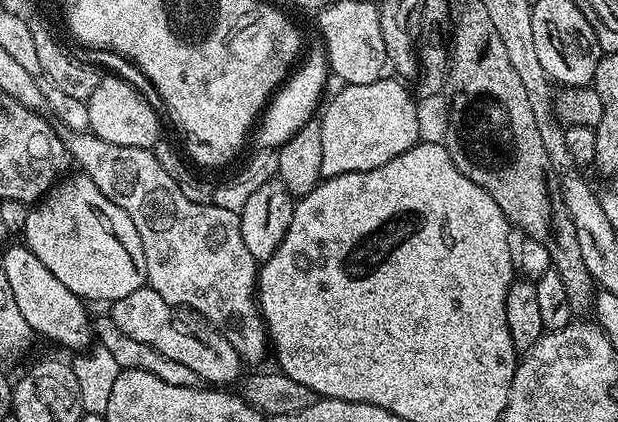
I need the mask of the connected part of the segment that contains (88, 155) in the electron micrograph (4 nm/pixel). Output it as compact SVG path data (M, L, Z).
M91 131L69 132L66 137L66 144L69 158L71 158L75 164L77 161L77 163L84 168L81 169L83 176L94 179L98 191L102 191L102 195L106 195L106 199L110 199L118 207L122 207L122 211L126 211L126 215L130 215L130 219L134 219L134 227L138 227L138 239L142 239L142 255L146 255L147 288L158 291L158 295L162 295L162 299L166 299L168 305L183 307L195 313L196 316L204 318L209 325L213 325L215 329L230 342L234 347L234 351L238 351L241 362L260 361L264 356L269 356L270 342L268 339L268 330L264 327L264 318L260 315L260 307L256 295L258 262L254 259L254 255L250 255L250 251L242 239L240 214L211 203L186 199L186 195L182 195L178 183L174 183L171 175L162 168L162 163L158 163L156 154L152 149L143 149L142 147L118 147L118 143L106 143L106 139L98 139Z

